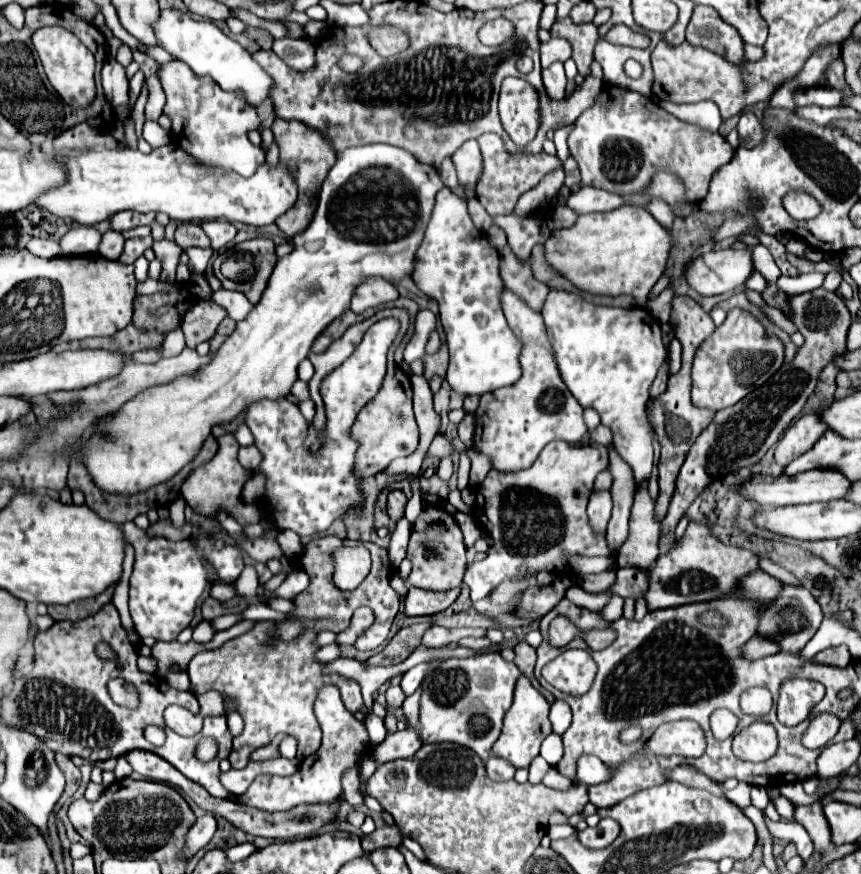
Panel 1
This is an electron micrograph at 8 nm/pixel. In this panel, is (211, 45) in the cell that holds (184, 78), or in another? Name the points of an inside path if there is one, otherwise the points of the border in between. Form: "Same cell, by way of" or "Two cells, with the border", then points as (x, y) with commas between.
Two cells, with the border (177, 59), (190, 66), (198, 76), (209, 76), (215, 83), (218, 83), (218, 86), (223, 91), (242, 95), (243, 101), (246, 104), (259, 110)

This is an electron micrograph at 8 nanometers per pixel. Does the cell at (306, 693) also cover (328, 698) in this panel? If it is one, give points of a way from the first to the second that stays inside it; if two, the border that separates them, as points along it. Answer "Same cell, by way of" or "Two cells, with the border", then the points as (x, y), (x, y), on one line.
Two cells, with the border (323, 738), (320, 723), (315, 715), (315, 701), (322, 688), (329, 685), (335, 686), (339, 690), (346, 710), (355, 714)

